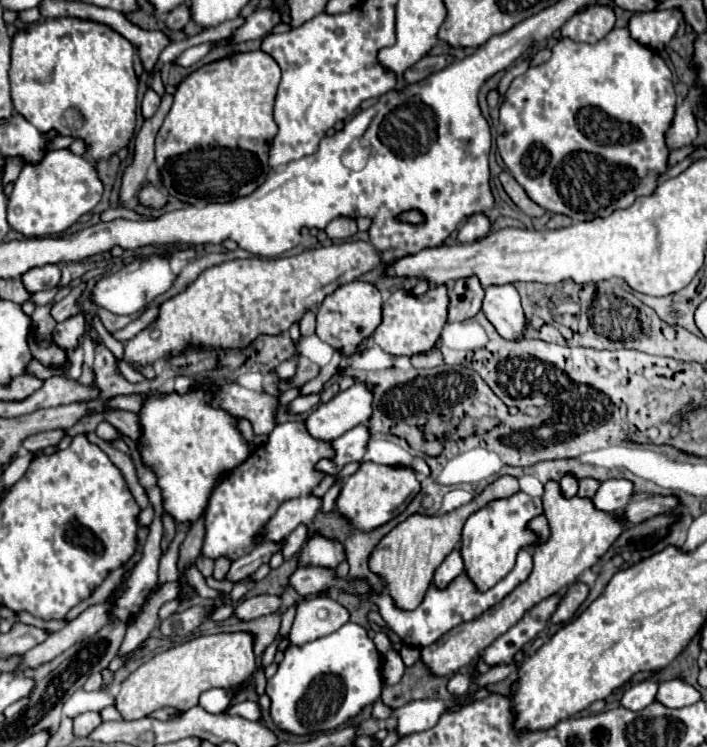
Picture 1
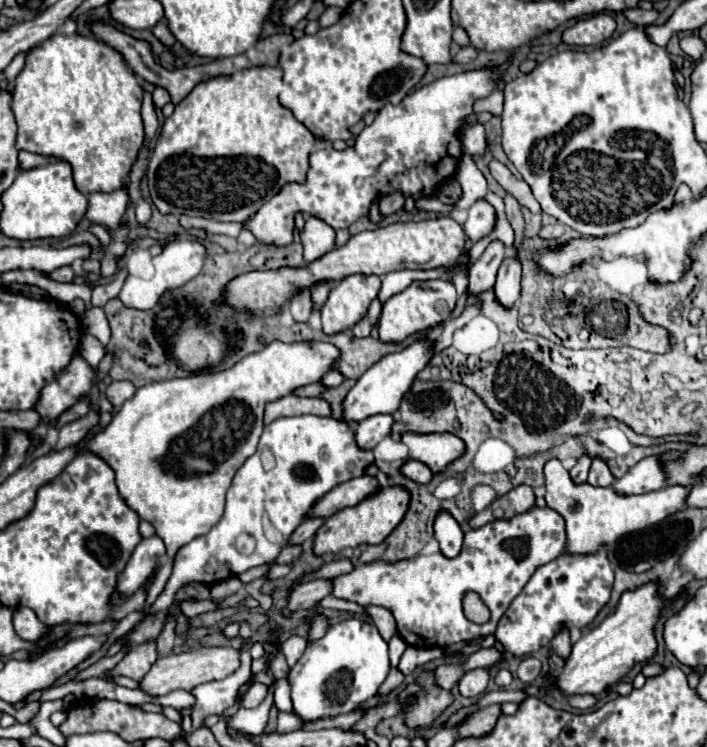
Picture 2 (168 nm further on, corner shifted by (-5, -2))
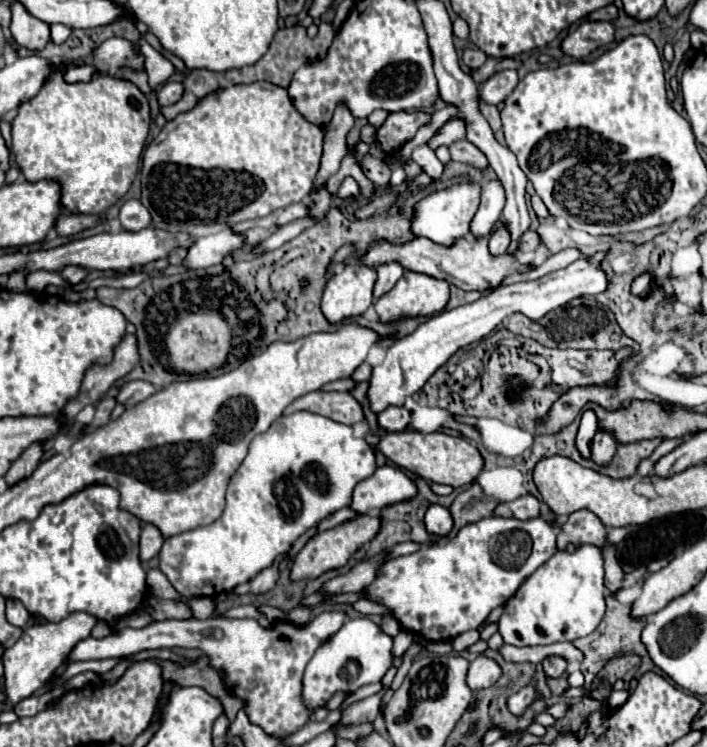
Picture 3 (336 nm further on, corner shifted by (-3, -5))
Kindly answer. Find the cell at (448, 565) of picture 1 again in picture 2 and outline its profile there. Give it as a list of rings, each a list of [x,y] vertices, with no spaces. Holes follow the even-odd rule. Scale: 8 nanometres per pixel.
[[[440,511],[436,515],[436,521],[434,521],[434,537],[440,543],[440,551],[446,557],[456,557],[460,553],[464,533],[462,533],[458,521],[448,511]]]

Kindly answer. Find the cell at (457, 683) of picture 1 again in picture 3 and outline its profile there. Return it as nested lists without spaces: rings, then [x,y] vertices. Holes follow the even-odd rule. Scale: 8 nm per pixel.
[[[478,656],[476,660],[470,662],[466,684],[474,692],[484,690],[484,688],[490,688],[500,678],[500,674],[502,674],[502,670],[494,660],[490,660],[486,656]]]

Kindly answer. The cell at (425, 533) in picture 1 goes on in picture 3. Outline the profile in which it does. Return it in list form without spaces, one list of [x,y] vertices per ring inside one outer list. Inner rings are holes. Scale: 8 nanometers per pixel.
[[[526,494],[526,496],[512,500],[512,502],[498,504],[494,510],[494,516],[504,516],[504,518],[512,516],[518,520],[528,520],[528,518],[536,518],[540,514],[538,506],[540,506],[540,502],[532,494]]]

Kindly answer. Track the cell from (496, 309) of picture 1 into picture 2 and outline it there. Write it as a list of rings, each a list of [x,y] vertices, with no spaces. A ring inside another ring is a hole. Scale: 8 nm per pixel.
[[[510,251],[504,259],[504,263],[498,269],[498,279],[494,285],[496,299],[504,307],[512,307],[520,299],[520,273],[522,273],[522,263],[516,259],[516,251]]]

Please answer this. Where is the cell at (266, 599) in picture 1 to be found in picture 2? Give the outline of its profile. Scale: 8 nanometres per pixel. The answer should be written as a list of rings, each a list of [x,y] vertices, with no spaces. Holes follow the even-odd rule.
[[[312,579],[308,583],[294,587],[294,591],[288,599],[288,609],[290,611],[310,609],[326,595],[332,595],[332,581],[330,579]]]

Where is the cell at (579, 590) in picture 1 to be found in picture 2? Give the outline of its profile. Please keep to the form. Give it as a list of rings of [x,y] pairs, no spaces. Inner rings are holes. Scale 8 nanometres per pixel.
[[[568,629],[560,631],[552,641],[550,641],[550,649],[562,657],[562,659],[568,659],[570,651],[572,651],[572,643],[570,643],[570,635],[568,635]]]

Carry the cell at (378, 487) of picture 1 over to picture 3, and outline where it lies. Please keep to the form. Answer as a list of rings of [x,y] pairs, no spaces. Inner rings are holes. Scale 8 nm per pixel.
[[[360,514],[332,530],[326,532],[318,532],[316,536],[312,536],[308,540],[308,544],[300,550],[300,554],[294,560],[294,568],[292,568],[292,578],[294,580],[302,580],[302,578],[316,578],[322,572],[330,570],[330,568],[340,568],[346,564],[346,560],[364,544],[372,542],[376,538],[376,534],[382,528],[382,518],[380,516],[368,516],[368,514]]]

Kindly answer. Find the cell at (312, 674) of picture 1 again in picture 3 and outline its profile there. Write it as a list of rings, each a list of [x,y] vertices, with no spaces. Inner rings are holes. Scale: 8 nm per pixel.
[[[356,618],[344,622],[344,626],[324,640],[314,658],[308,662],[304,680],[302,680],[302,700],[308,708],[324,706],[334,694],[348,694],[354,692],[366,684],[380,682],[386,670],[392,664],[392,638],[380,630],[378,624],[374,624],[368,618]]]

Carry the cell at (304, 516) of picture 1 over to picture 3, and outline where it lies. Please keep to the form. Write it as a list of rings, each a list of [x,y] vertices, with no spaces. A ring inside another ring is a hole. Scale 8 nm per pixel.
[[[380,466],[370,478],[356,484],[350,508],[358,514],[382,510],[390,502],[402,502],[414,494],[412,480],[394,466]]]

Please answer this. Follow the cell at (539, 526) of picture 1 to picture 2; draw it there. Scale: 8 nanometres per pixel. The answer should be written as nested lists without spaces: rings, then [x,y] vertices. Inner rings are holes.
[[[532,507],[526,513],[520,513],[512,519],[498,519],[492,523],[486,523],[484,527],[472,529],[464,535],[464,545],[460,555],[456,555],[456,559],[448,559],[442,553],[434,553],[434,555],[420,555],[414,559],[402,559],[396,563],[388,563],[388,561],[372,561],[366,565],[358,565],[352,573],[348,575],[340,575],[334,577],[334,597],[338,599],[346,599],[346,601],[354,601],[358,605],[380,605],[392,611],[396,623],[398,623],[398,633],[400,637],[414,647],[444,647],[444,649],[452,649],[456,651],[456,645],[468,643],[474,637],[486,637],[490,633],[496,631],[496,625],[500,621],[500,617],[504,615],[504,611],[508,609],[508,605],[514,601],[514,597],[522,591],[522,587],[528,583],[528,579],[532,577],[532,573],[556,559],[562,551],[564,551],[564,541],[566,541],[566,531],[564,531],[564,519],[552,511],[550,507]],[[504,551],[510,553],[510,557],[504,557]],[[404,593],[410,593],[408,597]],[[466,593],[478,593],[482,603],[490,609],[492,617],[488,623],[484,625],[476,625],[472,621],[468,621],[464,617],[462,611],[462,599]],[[404,597],[406,597],[406,611],[404,611]]]

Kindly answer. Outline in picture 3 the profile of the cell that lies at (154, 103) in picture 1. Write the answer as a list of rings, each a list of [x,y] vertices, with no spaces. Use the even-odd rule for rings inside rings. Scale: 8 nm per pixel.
[[[166,82],[158,90],[158,104],[160,106],[170,106],[170,104],[178,102],[180,96],[182,96],[182,84],[180,82]]]

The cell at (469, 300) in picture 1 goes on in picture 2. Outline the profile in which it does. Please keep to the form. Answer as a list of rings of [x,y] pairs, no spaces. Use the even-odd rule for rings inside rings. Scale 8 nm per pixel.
[[[492,241],[486,251],[482,253],[482,257],[472,265],[470,273],[468,273],[468,289],[470,293],[478,295],[486,289],[492,289],[494,287],[494,281],[496,281],[496,271],[502,263],[502,259],[506,257],[506,247],[502,241]]]

